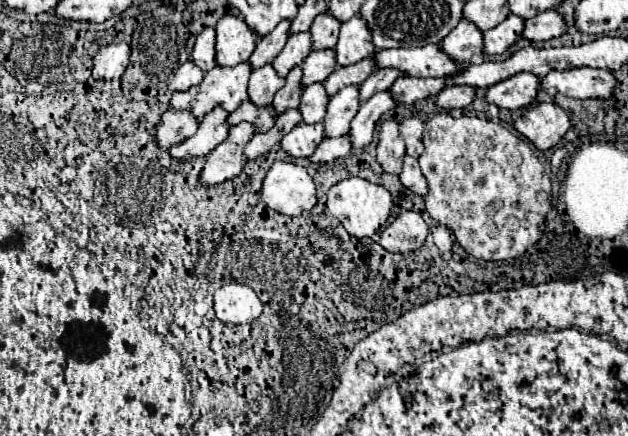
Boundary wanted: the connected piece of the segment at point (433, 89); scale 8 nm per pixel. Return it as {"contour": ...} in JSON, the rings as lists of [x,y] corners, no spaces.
{"contour":[[[401,76],[397,78],[389,94],[397,104],[413,104],[417,100],[423,100],[427,96],[435,96],[445,88],[443,78],[413,78],[413,76]]]}

